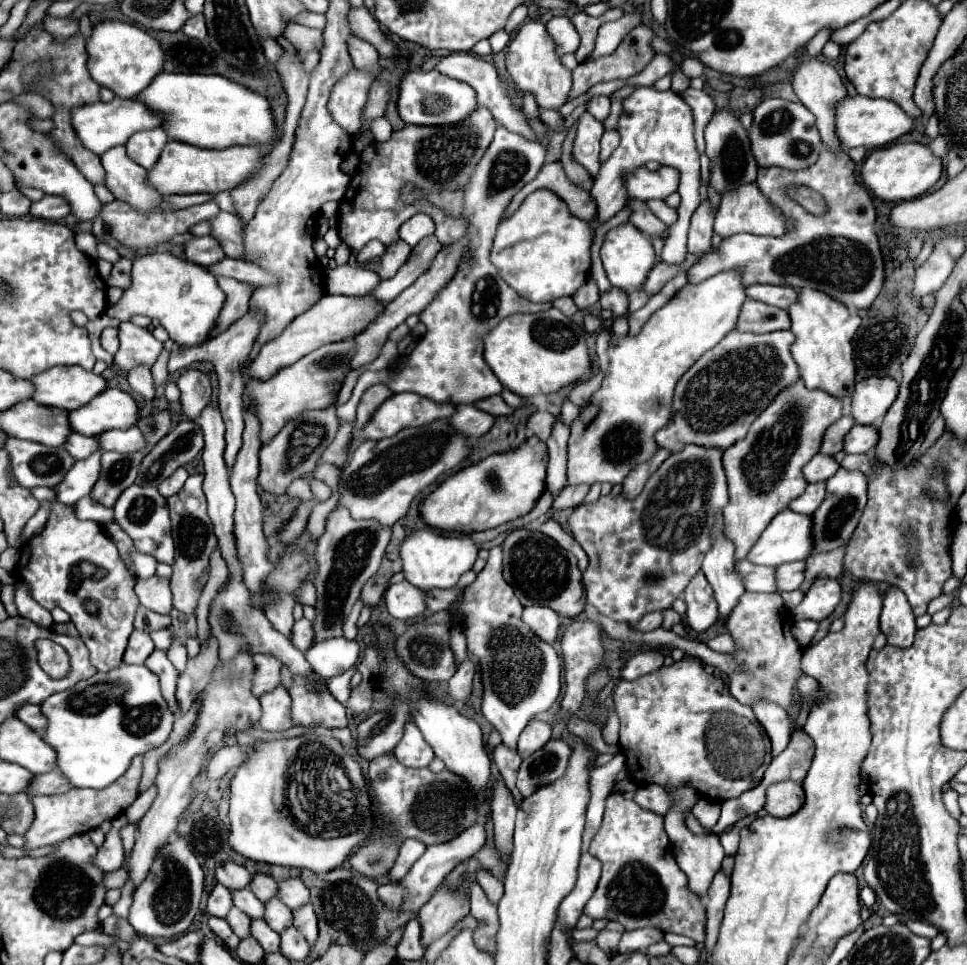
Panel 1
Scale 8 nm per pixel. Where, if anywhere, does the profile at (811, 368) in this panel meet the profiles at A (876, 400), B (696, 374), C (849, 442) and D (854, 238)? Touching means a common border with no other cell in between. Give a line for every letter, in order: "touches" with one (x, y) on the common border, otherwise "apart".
A: touches (852, 389)
B: touches (791, 352)
C: apart
D: touches (829, 295)

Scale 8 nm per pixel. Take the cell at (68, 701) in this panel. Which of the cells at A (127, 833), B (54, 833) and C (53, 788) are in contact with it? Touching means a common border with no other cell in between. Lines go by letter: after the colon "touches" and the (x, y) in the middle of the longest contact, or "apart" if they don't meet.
A: apart
B: touches (113, 782)
C: touches (67, 777)

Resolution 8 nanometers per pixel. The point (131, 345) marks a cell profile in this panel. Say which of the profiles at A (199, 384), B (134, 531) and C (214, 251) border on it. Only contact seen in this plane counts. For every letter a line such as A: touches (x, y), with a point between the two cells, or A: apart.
A: apart
B: apart
C: apart

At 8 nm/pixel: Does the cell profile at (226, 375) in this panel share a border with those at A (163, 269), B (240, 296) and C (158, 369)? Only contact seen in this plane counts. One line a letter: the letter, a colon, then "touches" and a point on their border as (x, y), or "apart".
A: touches (199, 344)
B: touches (231, 324)
C: touches (166, 365)

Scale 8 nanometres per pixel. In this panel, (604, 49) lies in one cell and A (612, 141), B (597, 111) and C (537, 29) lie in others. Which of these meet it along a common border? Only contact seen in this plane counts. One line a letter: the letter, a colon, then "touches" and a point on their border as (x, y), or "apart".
A: apart
B: apart
C: apart

